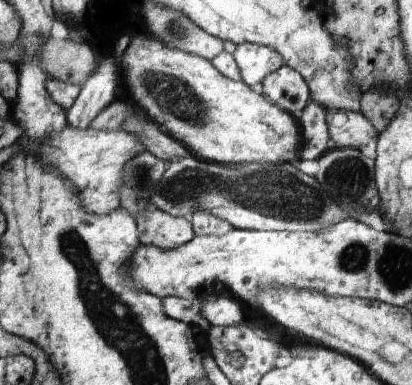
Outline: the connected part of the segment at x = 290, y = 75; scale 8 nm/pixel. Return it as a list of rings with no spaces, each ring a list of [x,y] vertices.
[[[287,65],[266,76],[259,91],[296,120],[302,117],[304,108],[311,100],[309,87],[300,72]]]

